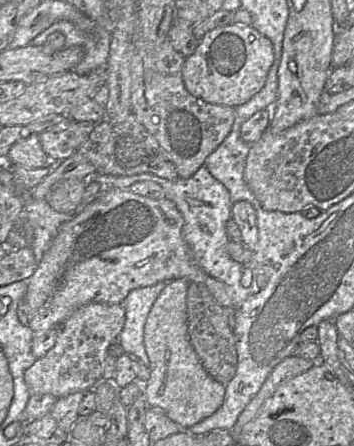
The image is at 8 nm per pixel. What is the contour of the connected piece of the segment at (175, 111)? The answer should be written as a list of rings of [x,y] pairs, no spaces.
[[[166,39],[154,47],[133,46],[130,62],[131,113],[154,136],[167,158],[174,164],[179,178],[187,179],[204,165],[206,158],[224,141],[235,120],[235,108],[206,103],[191,95],[182,79],[185,57],[177,52]]]

